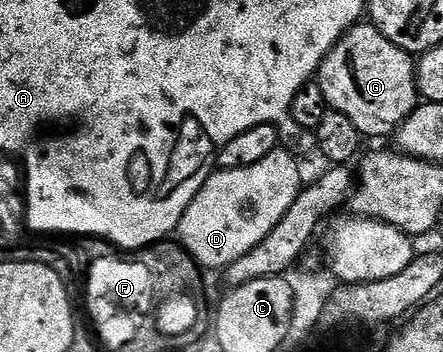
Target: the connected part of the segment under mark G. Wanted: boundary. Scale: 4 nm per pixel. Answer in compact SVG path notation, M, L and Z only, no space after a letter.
M373 24L353 26L348 33L334 45L322 65L318 67L316 81L324 92L329 109L340 112L356 124L356 128L367 139L382 138L393 135L399 124L420 104L420 95L416 76L414 75L415 59L406 50L402 50L392 40L388 40Z

